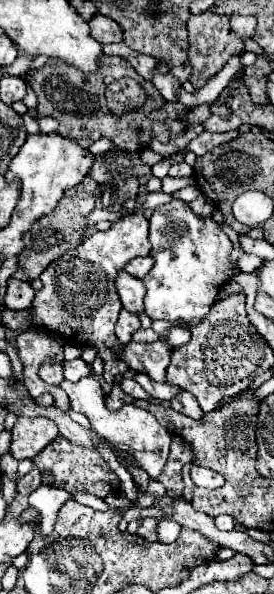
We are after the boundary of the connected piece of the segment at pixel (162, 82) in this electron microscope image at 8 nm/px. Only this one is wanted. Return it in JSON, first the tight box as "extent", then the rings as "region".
{"extent":[154,71,182,103],"region":[[[154,71],[154,87],[160,91],[164,101],[176,103],[178,101],[176,91],[182,87],[182,83],[174,75],[160,75],[160,73]]]}

